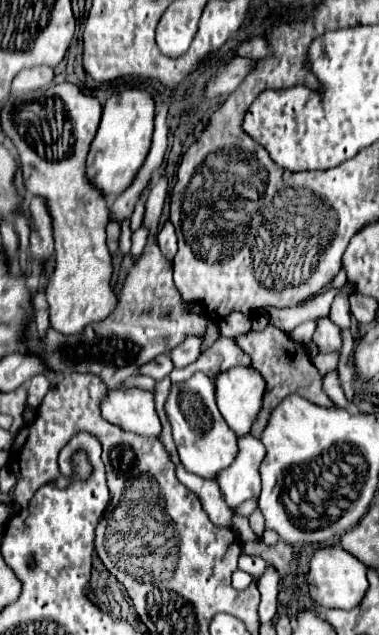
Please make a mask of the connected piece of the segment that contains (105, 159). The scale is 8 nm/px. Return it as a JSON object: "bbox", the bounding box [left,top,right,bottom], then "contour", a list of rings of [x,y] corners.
{"bbox":[87,87,155,193],"contour":[[[127,87],[123,91],[113,93],[107,99],[99,131],[91,143],[87,159],[87,175],[91,183],[99,187],[103,193],[121,193],[131,185],[133,175],[143,165],[151,147],[153,117],[155,117],[155,101],[143,89]]]}

